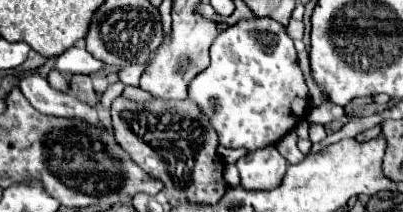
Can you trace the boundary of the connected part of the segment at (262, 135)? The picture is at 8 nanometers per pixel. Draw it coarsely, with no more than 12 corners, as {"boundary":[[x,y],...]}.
{"boundary":[[284,24],[222,30],[188,86],[220,146],[278,144],[310,106]]}

